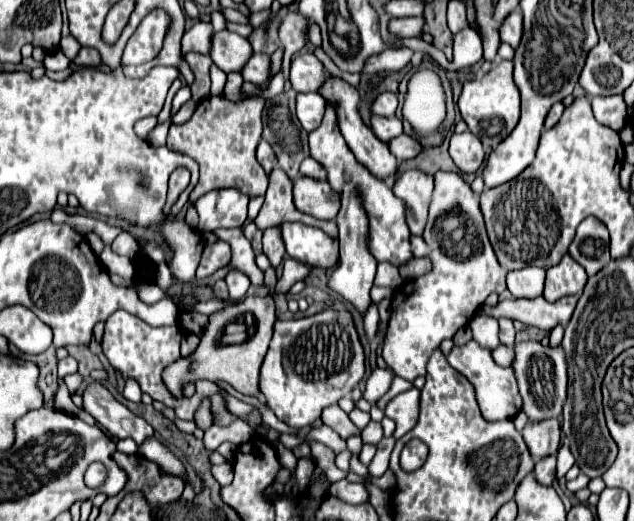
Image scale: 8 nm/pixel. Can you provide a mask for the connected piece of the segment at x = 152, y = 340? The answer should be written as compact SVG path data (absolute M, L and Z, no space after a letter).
M115 311L113 315L109 315L109 319L105 321L105 333L103 333L103 339L101 339L101 347L103 347L103 353L109 359L109 363L119 373L123 373L123 377L137 379L141 389L145 393L149 393L153 399L165 403L167 407L173 407L179 419L193 419L197 407L201 407L201 399L213 397L213 395L221 395L221 397L225 397L227 407L231 413L245 420L245 417L248 415L248 408L254 407L231 396L223 387L219 387L217 383L199 380L196 383L196 391L193 397L185 397L185 399L175 399L175 397L169 395L169 391L165 391L165 385L161 381L161 371L169 363L173 363L177 357L181 356L180 344L181 329L179 329L178 325L149 327L149 323L145 323L143 319L137 319L135 315L127 313L127 311Z

